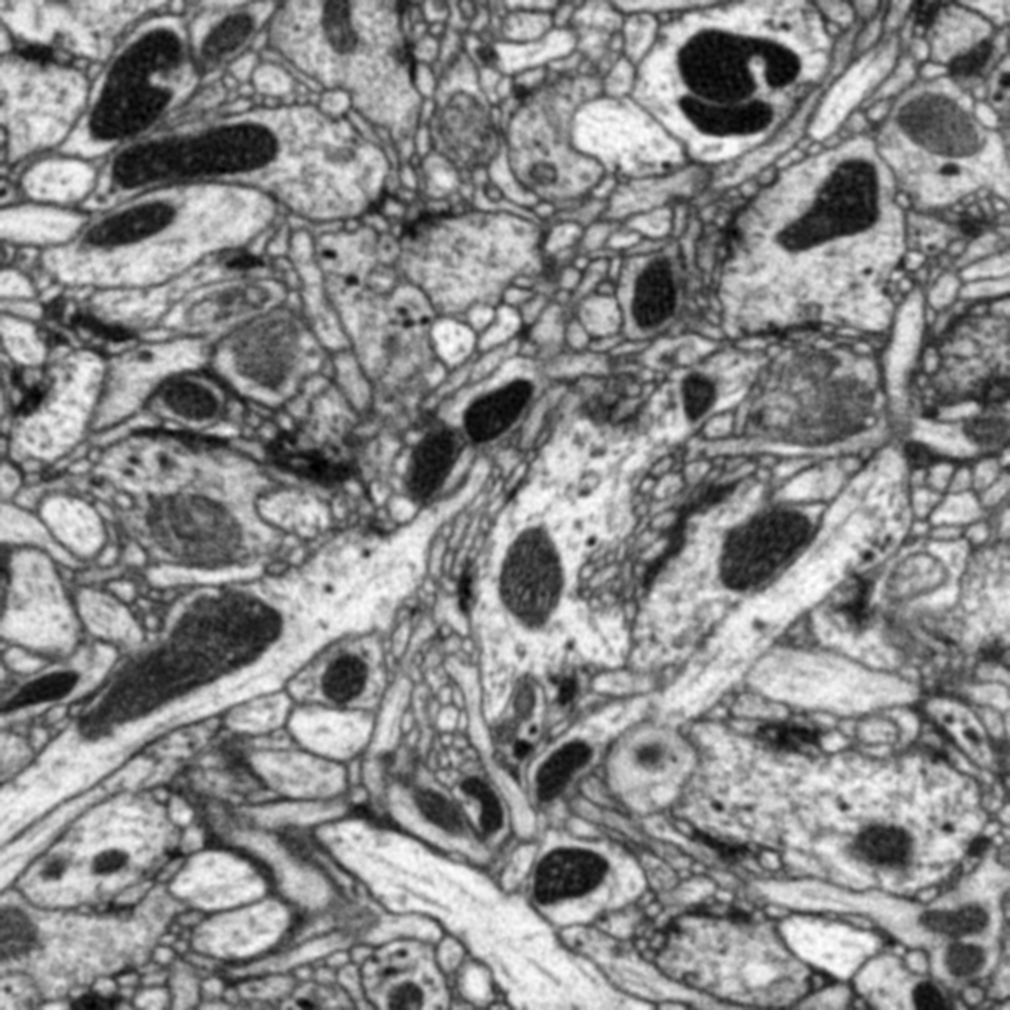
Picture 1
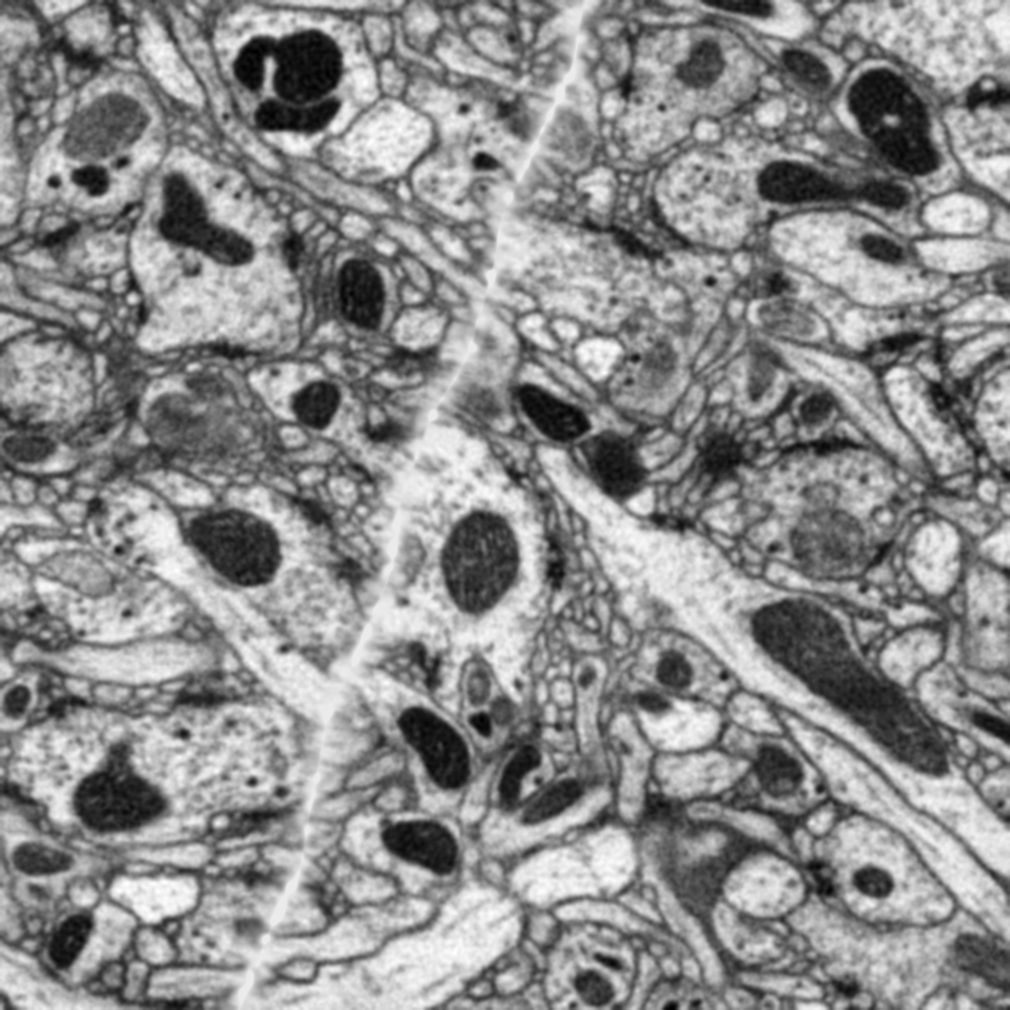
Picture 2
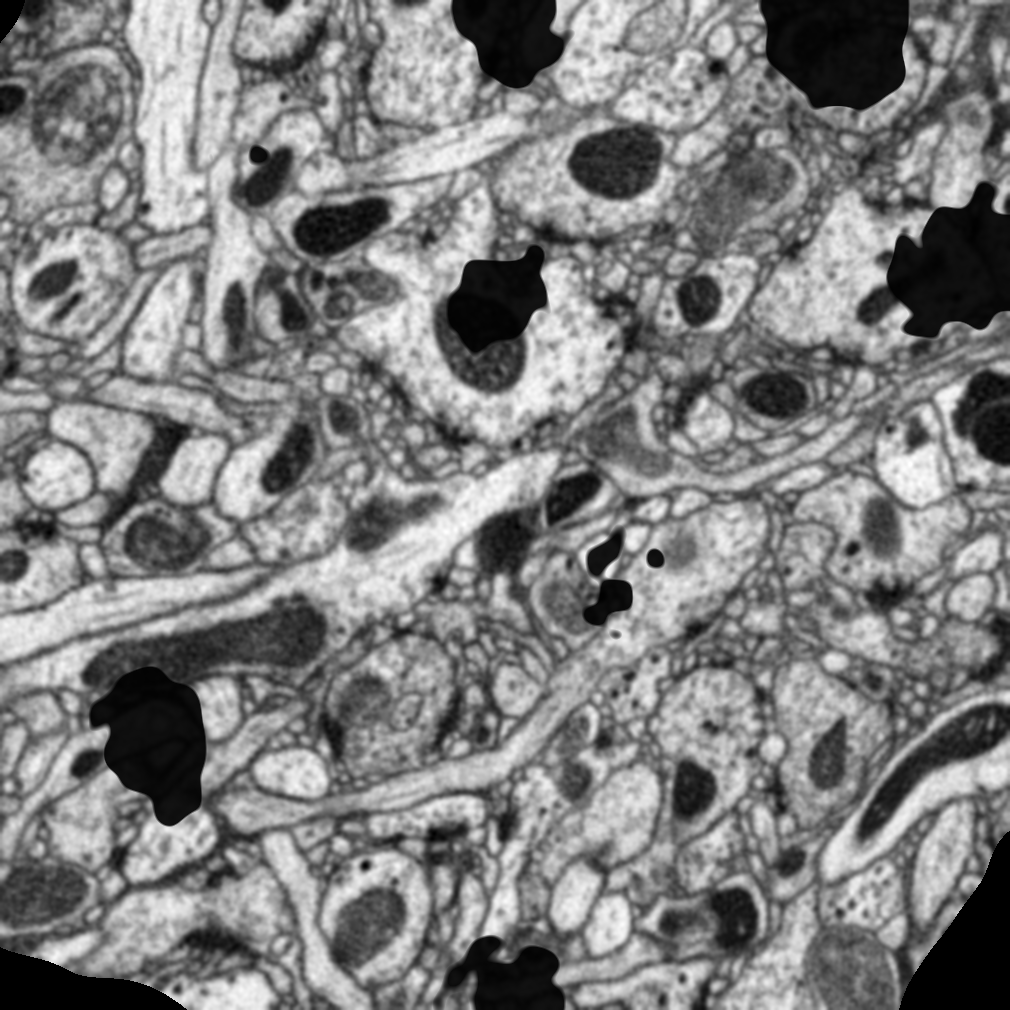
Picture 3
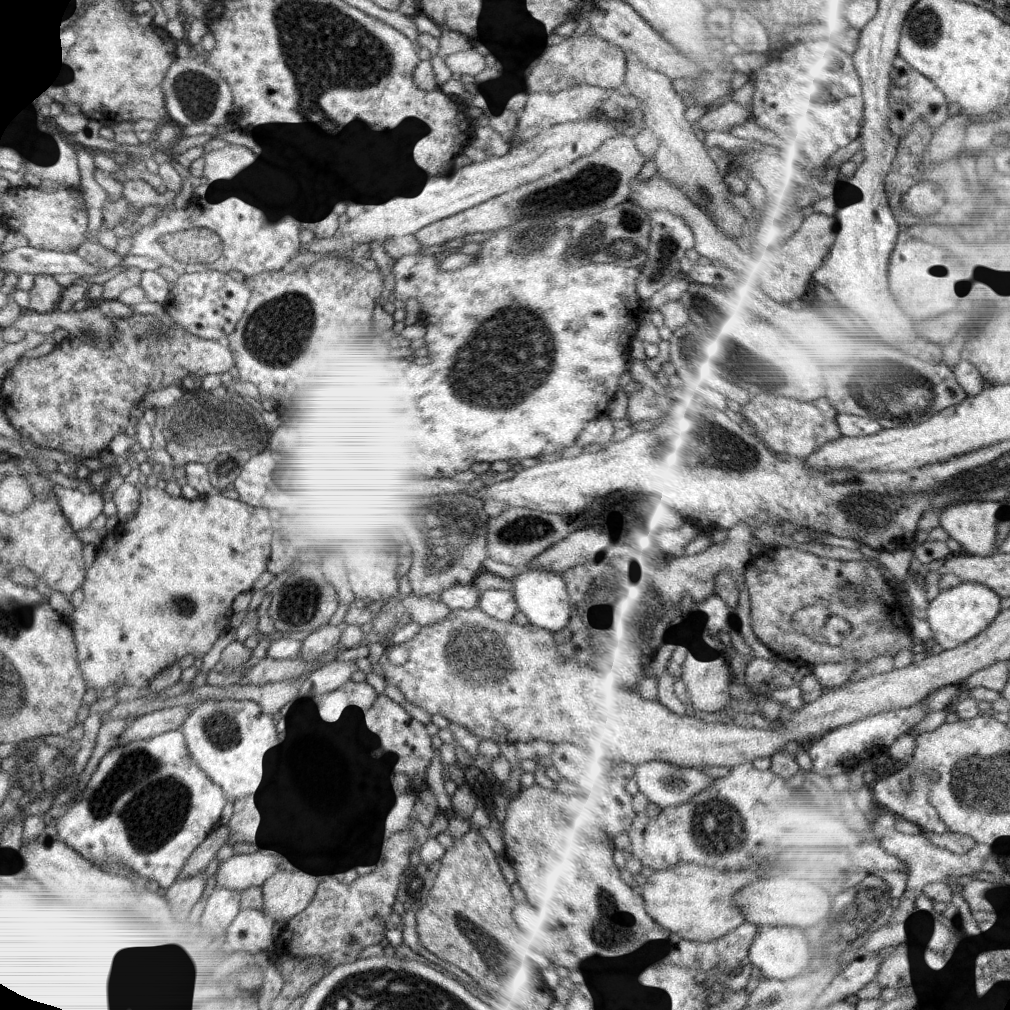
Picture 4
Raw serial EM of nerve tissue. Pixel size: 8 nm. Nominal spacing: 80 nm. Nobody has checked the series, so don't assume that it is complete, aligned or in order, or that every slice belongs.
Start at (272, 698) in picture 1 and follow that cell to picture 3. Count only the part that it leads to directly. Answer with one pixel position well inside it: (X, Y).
(237, 551)

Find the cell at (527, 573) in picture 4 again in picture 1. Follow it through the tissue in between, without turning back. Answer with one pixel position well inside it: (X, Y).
(453, 342)

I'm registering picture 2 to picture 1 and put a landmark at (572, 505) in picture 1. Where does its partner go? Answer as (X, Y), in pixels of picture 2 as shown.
(445, 490)

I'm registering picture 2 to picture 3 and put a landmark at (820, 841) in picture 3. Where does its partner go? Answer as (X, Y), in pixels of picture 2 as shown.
(763, 40)

